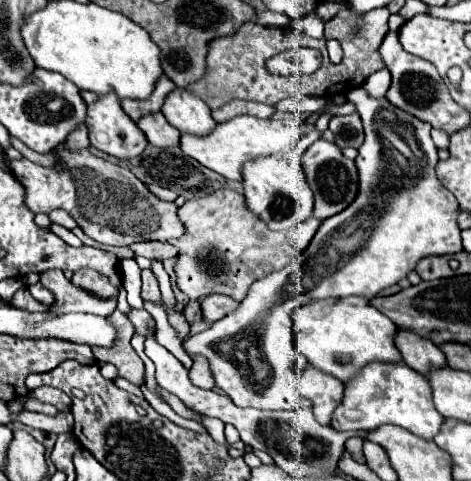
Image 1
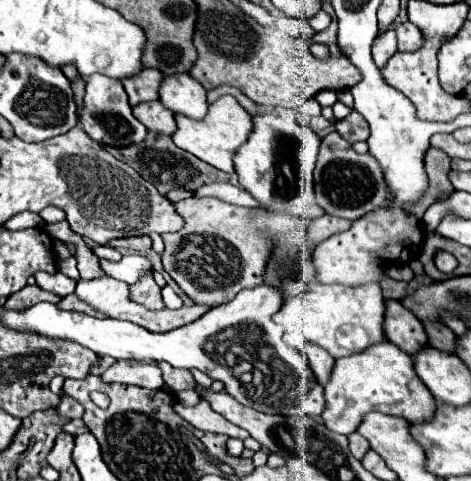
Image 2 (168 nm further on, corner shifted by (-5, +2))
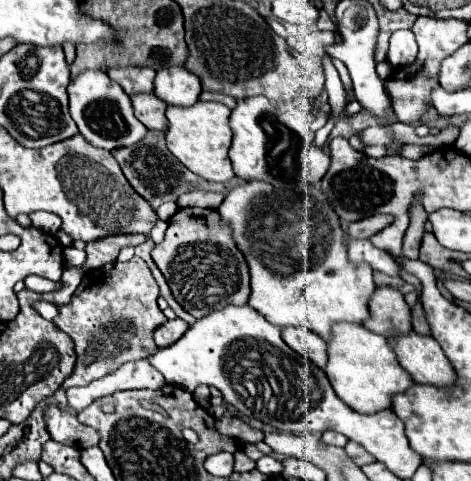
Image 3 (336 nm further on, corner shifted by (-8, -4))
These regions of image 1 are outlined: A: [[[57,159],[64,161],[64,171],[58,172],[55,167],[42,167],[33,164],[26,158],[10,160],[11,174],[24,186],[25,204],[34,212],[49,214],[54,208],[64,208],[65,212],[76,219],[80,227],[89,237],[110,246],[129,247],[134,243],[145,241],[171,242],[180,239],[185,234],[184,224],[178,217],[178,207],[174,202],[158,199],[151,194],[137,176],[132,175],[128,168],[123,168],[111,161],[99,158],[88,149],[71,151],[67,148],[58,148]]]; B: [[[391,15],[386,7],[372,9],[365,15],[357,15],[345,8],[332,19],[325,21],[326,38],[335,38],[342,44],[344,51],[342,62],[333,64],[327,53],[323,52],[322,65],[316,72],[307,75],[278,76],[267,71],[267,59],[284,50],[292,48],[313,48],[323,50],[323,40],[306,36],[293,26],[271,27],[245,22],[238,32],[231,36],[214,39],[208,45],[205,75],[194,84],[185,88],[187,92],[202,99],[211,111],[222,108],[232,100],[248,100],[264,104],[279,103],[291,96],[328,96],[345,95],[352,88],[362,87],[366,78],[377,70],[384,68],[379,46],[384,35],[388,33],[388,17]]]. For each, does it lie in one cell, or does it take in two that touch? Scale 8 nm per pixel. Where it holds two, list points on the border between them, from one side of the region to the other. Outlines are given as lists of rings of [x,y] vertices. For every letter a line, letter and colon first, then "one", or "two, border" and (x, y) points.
A: one
B: one

